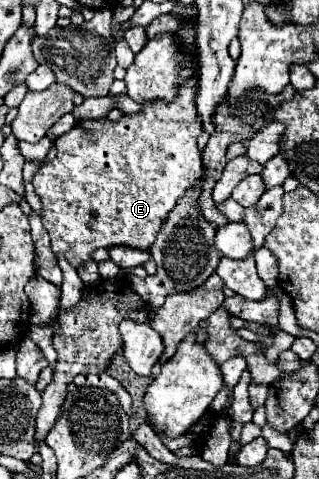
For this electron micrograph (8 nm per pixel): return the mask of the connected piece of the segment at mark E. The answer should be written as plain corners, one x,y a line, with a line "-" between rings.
196,16
180,18
180,30
174,34
184,58
194,64
194,76
176,86
176,98
172,102
144,102
136,114
122,114
120,120
78,120
74,128
54,140
56,158
46,162
32,180
32,186
42,202
42,224
50,234
50,246
56,256
64,256
76,270
92,260
96,248
130,246
136,250
148,250
166,220
166,214
174,210
182,194
196,180
202,178
202,156
198,150
198,136
204,132
200,114
196,110
198,96
198,44
196,44

